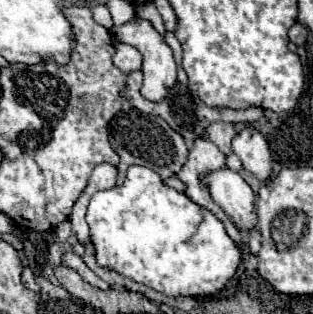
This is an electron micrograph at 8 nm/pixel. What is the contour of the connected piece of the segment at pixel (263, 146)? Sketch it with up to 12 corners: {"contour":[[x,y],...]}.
{"contour":[[244,127],[232,151],[260,183],[272,175],[266,139]]}

